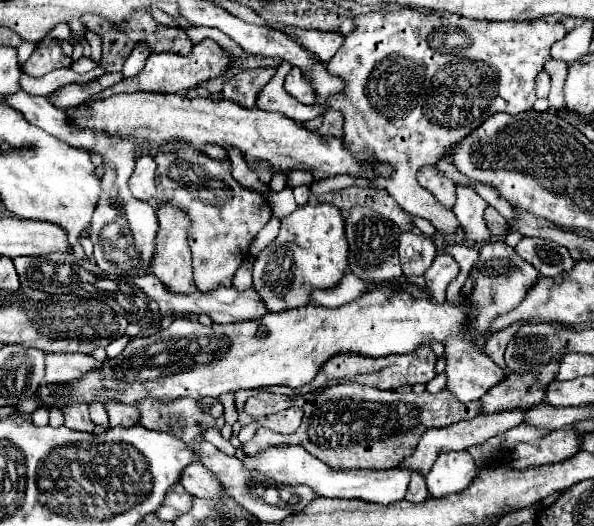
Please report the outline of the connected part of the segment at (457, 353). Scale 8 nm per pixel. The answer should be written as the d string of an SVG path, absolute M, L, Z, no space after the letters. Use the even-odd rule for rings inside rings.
M450 336L444 342L446 348L446 374L448 374L448 390L462 402L480 400L492 386L504 380L506 370L496 366L482 350L478 350L470 340L462 340L458 336Z

